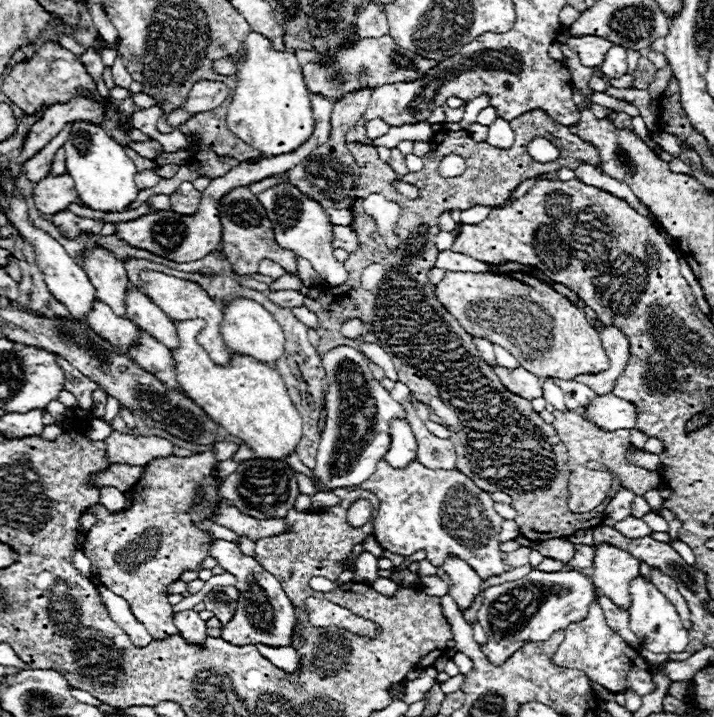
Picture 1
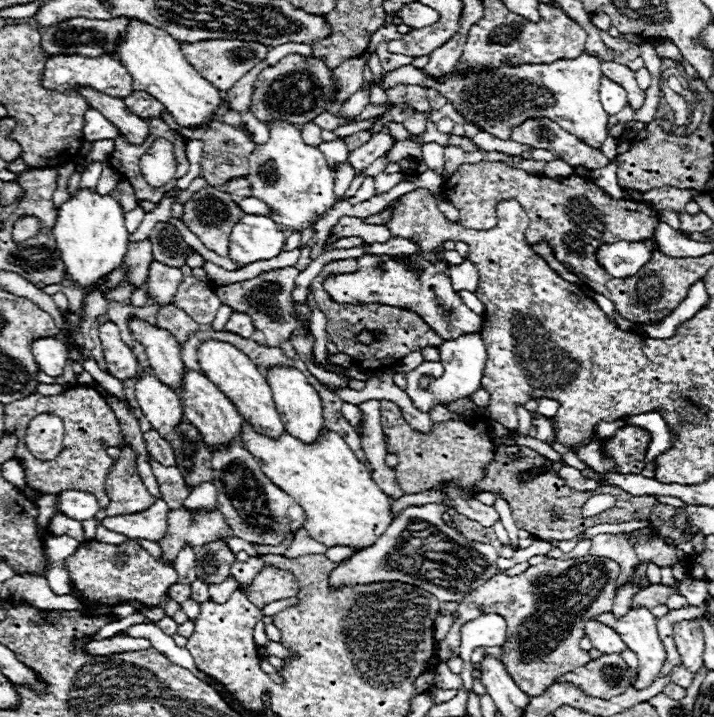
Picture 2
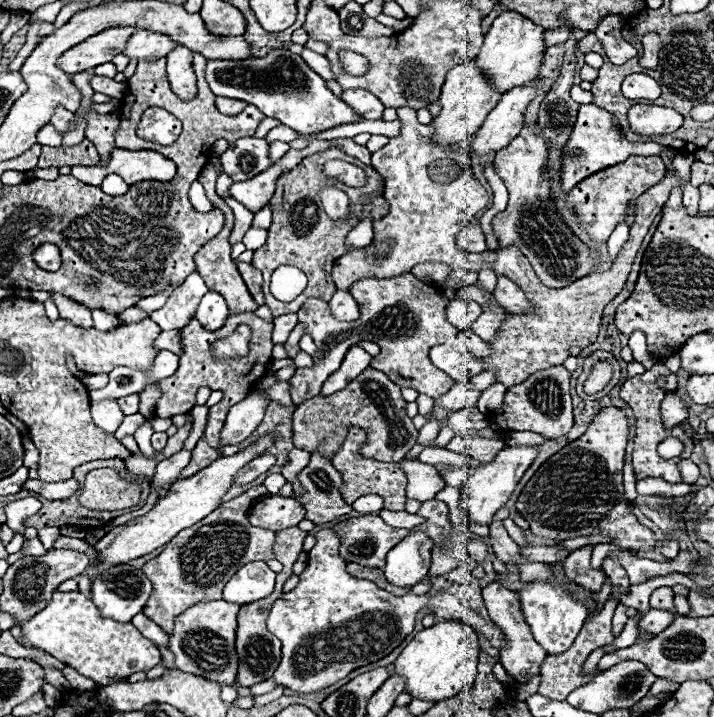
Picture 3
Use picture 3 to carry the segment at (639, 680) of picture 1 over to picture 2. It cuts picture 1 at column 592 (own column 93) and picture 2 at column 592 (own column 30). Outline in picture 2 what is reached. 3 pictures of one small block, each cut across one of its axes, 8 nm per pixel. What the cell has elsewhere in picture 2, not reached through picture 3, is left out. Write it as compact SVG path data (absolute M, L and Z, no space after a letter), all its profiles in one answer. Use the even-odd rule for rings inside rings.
M596 618L584 624L584 634L590 638L592 646L598 648L602 654L620 654L622 650L626 650L626 644L622 642L620 634L616 634L616 630L598 622Z

